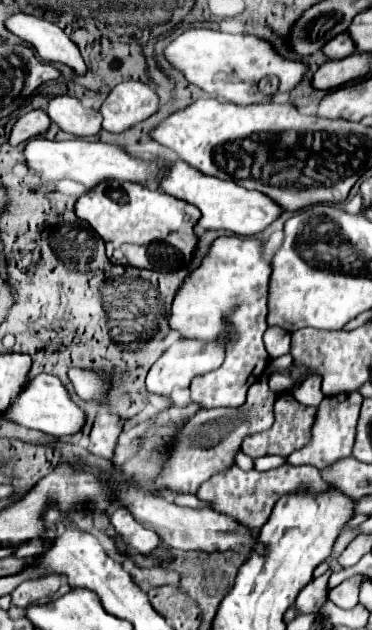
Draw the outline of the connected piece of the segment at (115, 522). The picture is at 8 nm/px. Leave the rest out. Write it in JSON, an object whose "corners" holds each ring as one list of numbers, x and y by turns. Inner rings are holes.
{"corners":[[120,506,114,510,112,514,112,528,118,534,120,542,126,548,132,548,136,552,148,554,150,550,154,550,160,544,158,534,154,534,152,530,146,530,142,524,138,524,132,516,132,512,126,506]]}

